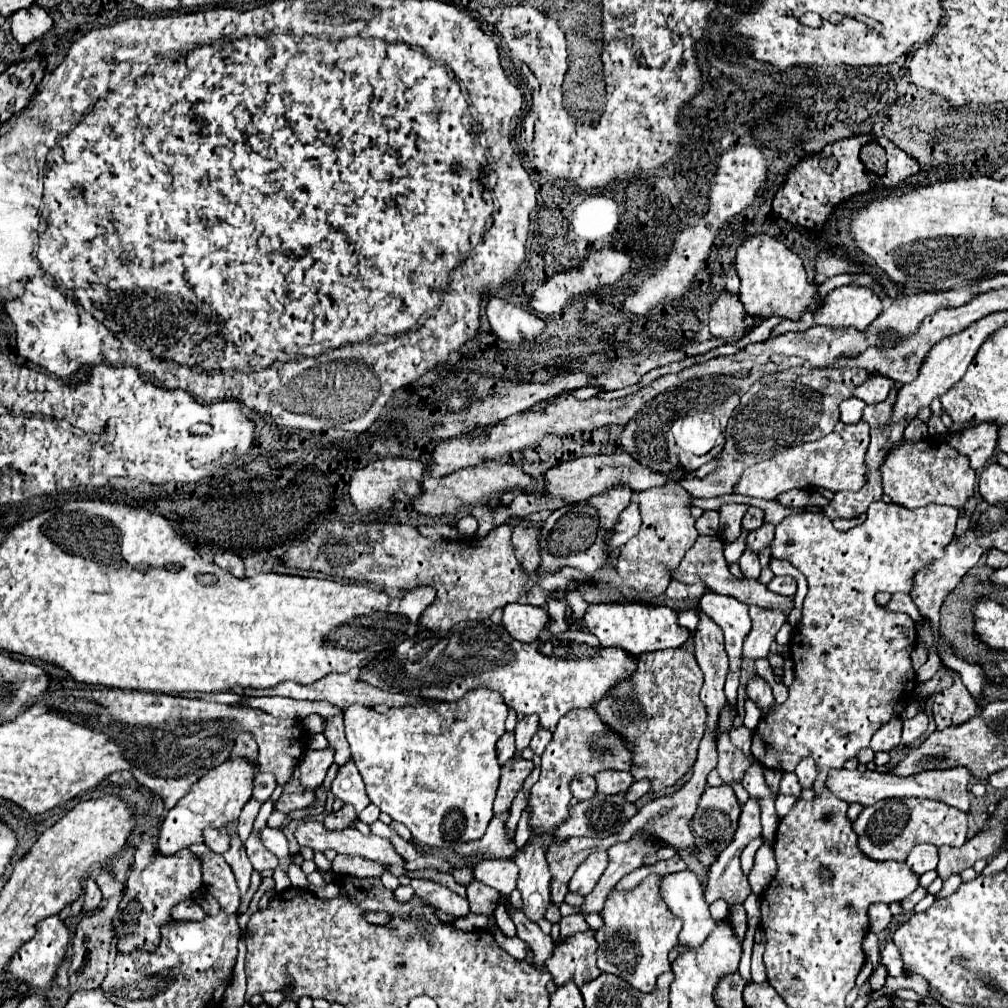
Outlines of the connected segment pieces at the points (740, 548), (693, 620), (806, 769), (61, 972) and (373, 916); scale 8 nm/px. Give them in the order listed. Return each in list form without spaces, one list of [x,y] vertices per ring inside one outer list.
[[[741,528],[741,534],[734,542],[724,545],[724,556],[728,563],[739,561],[741,555],[746,549],[746,538],[749,532]]]
[[[685,611],[685,613],[679,613],[679,623],[691,631],[697,629],[699,625],[699,615],[695,611]]]
[[[803,759],[797,769],[795,769],[795,775],[799,777],[799,783],[801,787],[811,787],[815,777],[817,777],[817,765],[813,759]]]
[[[68,960],[63,961],[57,970],[57,977],[55,977],[55,983],[60,985],[64,989],[71,989],[68,978],[68,970],[70,963]]]
[[[367,911],[367,913],[363,913],[363,917],[371,925],[387,925],[393,921],[393,915],[385,913],[385,911]]]

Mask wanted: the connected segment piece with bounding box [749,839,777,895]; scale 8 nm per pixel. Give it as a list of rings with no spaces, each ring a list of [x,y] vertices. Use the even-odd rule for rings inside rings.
[[[763,839],[763,845],[759,847],[755,855],[753,871],[749,873],[749,883],[757,895],[767,887],[767,881],[775,877],[775,869],[777,865],[775,865],[775,855],[773,855],[773,845]]]

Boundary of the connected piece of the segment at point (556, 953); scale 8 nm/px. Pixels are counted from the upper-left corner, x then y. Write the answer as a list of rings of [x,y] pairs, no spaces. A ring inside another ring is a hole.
[[[595,931],[579,933],[553,949],[551,961],[547,961],[547,971],[553,975],[555,985],[575,981],[579,987],[597,979],[601,969],[597,967],[597,941]]]

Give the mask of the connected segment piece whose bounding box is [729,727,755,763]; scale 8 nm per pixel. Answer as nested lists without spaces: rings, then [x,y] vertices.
[[[731,727],[729,729],[729,737],[731,737],[731,743],[741,749],[749,759],[751,763],[755,761],[755,757],[751,755],[751,741],[753,741],[753,731],[747,729],[747,727]]]

